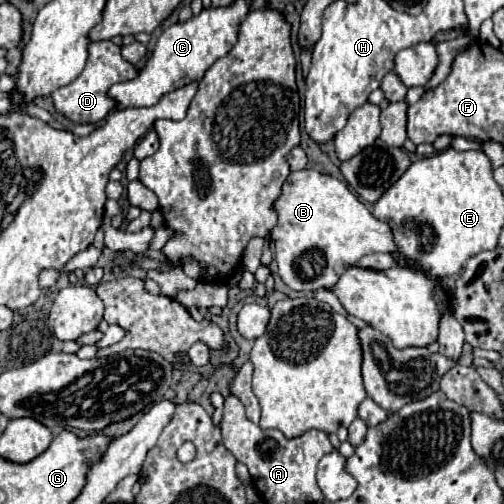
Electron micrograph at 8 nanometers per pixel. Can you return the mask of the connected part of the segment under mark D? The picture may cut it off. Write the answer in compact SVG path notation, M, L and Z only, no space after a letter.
M112 41L90 43L88 61L86 61L84 71L70 85L64 85L64 87L60 87L52 93L54 107L56 107L56 111L60 111L64 117L68 117L74 123L98 123L116 107L116 101L110 99L110 95L108 95L110 87L114 83L130 81L130 79L136 79L136 77L138 77L136 65L128 63L120 55L118 45L114 45Z

